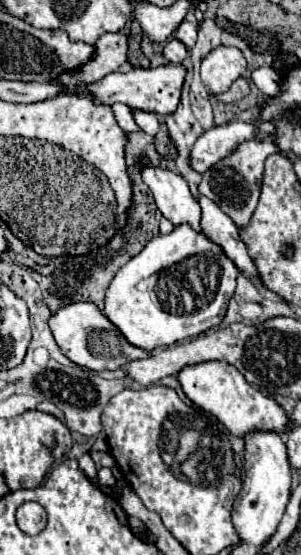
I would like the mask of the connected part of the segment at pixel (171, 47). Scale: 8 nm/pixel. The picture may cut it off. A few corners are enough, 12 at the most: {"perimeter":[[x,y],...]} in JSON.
{"perimeter":[[172,38],[164,46],[164,56],[172,64],[188,58],[188,48]]}

